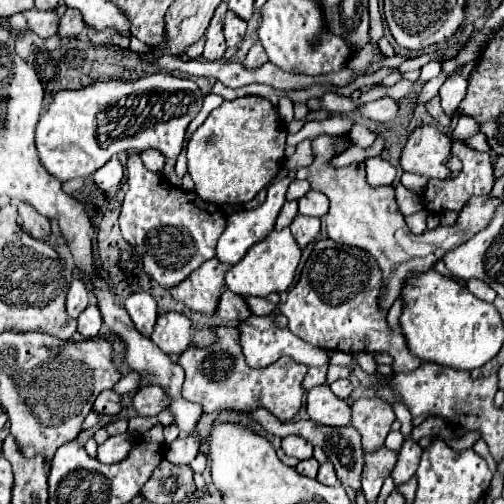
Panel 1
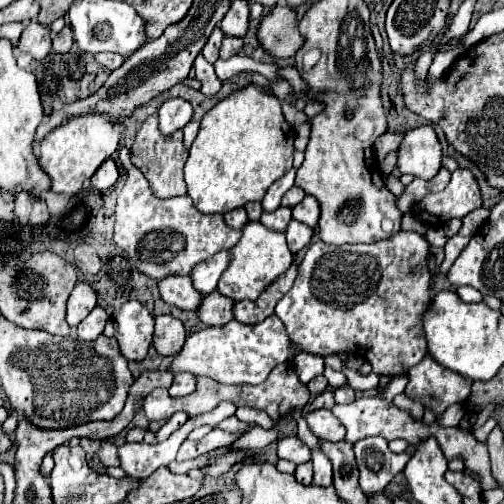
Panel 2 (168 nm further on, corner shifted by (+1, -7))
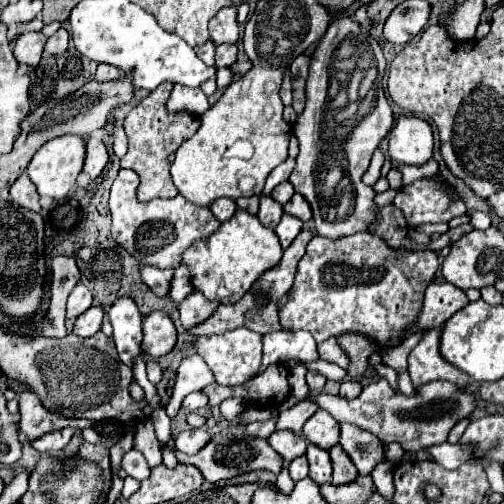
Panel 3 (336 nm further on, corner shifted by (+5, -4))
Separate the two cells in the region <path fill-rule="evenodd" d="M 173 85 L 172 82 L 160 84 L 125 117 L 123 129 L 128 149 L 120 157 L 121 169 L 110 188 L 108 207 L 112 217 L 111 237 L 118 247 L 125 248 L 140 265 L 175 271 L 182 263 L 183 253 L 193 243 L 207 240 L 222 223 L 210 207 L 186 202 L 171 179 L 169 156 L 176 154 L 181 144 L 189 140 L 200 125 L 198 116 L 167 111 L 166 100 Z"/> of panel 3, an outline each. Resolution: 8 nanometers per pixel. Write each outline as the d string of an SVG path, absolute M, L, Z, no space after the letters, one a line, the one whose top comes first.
M164 82L160 87L143 97L140 103L130 110L125 117L123 129L128 140L128 149L120 157L121 169L133 170L140 177L137 198L141 202L153 199L169 199L179 195L177 187L171 179L169 156L176 154L185 140L189 140L199 129L198 116L187 112L171 113L166 109L166 100L173 88L172 82Z
M120 169L110 188L108 207L112 217L111 237L133 256L140 265L175 271L182 263L183 253L193 243L207 240L221 227L210 207L197 206L186 202L177 195L169 199L153 199L141 202L137 198L140 177L133 170Z

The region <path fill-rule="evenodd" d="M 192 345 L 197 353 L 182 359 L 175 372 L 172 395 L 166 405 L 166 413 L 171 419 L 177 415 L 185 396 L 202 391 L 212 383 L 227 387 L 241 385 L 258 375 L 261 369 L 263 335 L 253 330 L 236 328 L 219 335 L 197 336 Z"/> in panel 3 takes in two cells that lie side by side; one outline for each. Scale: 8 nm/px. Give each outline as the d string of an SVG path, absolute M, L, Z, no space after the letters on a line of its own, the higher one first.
M236 328L212 336L197 336L193 340L195 352L203 358L214 376L214 383L221 386L241 385L258 375L263 358L263 335L247 328Z
M199 354L186 356L179 365L175 372L172 395L166 405L166 413L171 419L177 415L185 396L202 391L209 384L214 383L211 370Z

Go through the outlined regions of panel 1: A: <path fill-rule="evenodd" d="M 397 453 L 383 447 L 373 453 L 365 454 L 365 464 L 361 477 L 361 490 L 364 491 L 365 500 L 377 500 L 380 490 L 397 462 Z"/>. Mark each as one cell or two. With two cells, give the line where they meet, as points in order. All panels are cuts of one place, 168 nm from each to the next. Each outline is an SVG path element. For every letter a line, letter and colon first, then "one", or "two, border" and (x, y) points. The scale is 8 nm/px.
A: one

